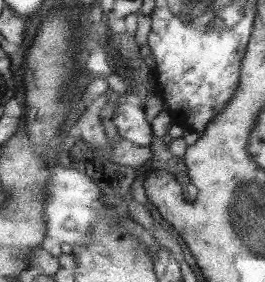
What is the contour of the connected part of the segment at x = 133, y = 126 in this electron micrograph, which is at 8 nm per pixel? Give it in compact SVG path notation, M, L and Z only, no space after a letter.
M118 102L110 119L117 128L117 134L121 139L139 145L138 147L150 145L152 129L139 106Z

